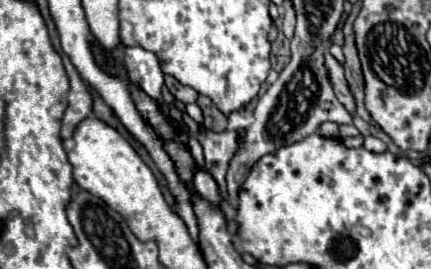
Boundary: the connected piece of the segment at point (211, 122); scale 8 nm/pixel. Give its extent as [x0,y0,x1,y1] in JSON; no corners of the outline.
[196,96,228,132]

